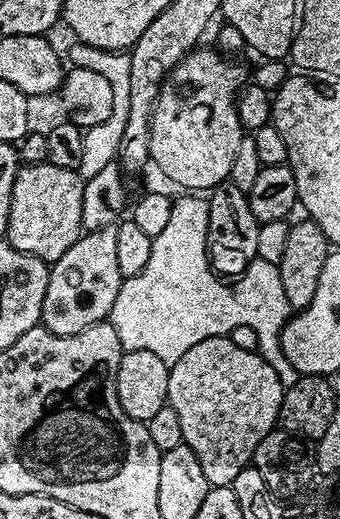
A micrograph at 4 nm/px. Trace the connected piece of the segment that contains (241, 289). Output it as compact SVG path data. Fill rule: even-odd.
M185 193L182 196L182 199L173 199L171 218L163 233L153 236L151 257L147 265L143 265L143 273L121 280L121 288L107 319L119 337L122 352L147 349L147 353L155 353L159 361L172 365L179 361L179 357L183 357L183 353L187 353L187 349L191 349L191 345L199 345L199 341L204 339L228 336L236 326L250 326L257 334L258 348L268 356L269 364L277 370L281 386L287 388L295 385L299 376L281 348L281 330L291 318L291 308L287 293L283 293L283 277L279 277L277 264L256 258L234 282L237 283L234 287L224 287L221 284L224 282L210 264L207 250L209 200L197 193Z

